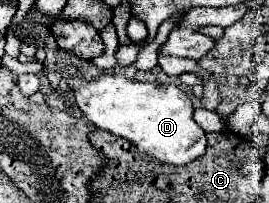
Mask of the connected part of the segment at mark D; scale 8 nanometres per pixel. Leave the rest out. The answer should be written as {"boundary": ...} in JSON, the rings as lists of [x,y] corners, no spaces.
{"boundary":[[[99,75],[97,79],[71,77],[67,83],[87,121],[103,131],[127,139],[139,153],[169,165],[187,165],[205,153],[205,131],[193,119],[191,99],[179,91],[177,85],[129,81],[121,75]]]}

